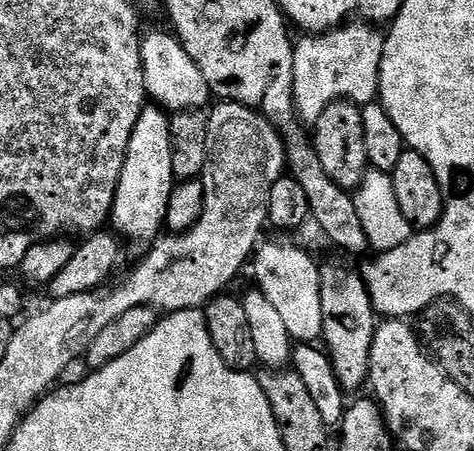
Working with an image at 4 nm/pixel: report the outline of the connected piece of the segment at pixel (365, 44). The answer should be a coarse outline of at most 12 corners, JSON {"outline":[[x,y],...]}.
{"outline":[[344,23],[294,42],[296,90],[379,95],[384,34]]}

